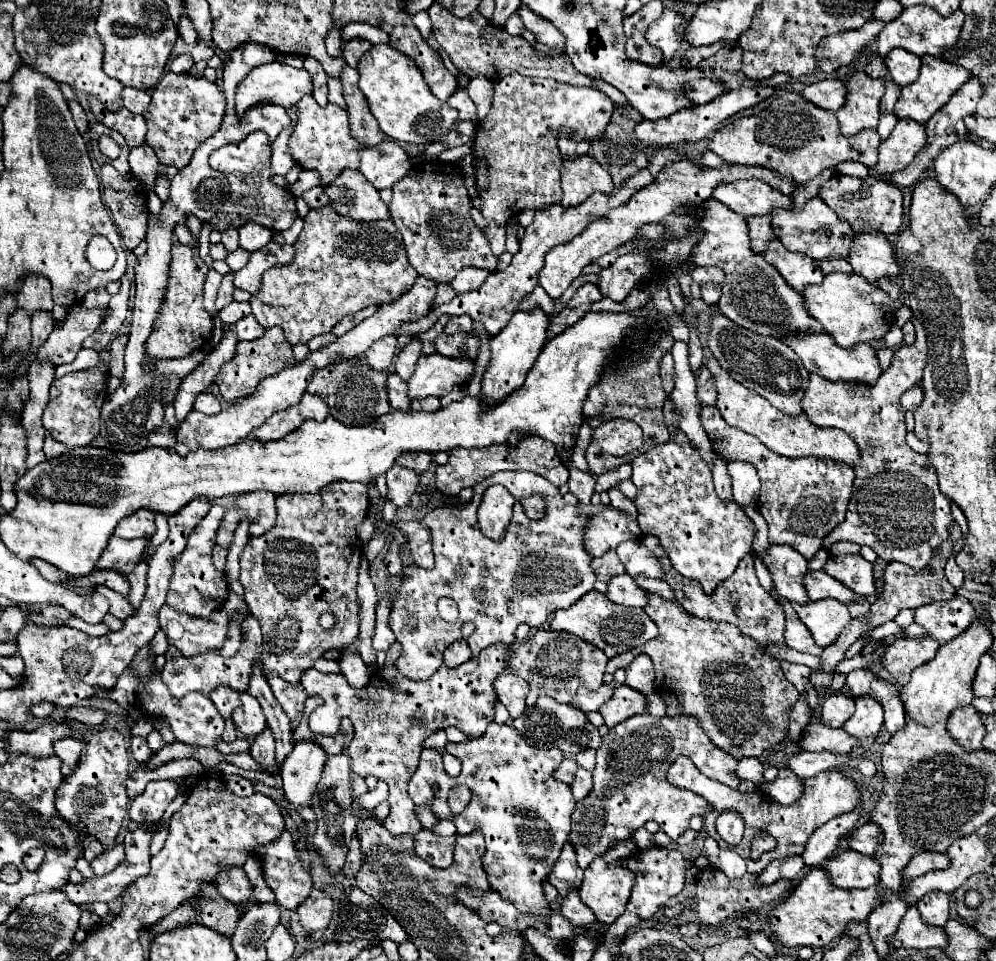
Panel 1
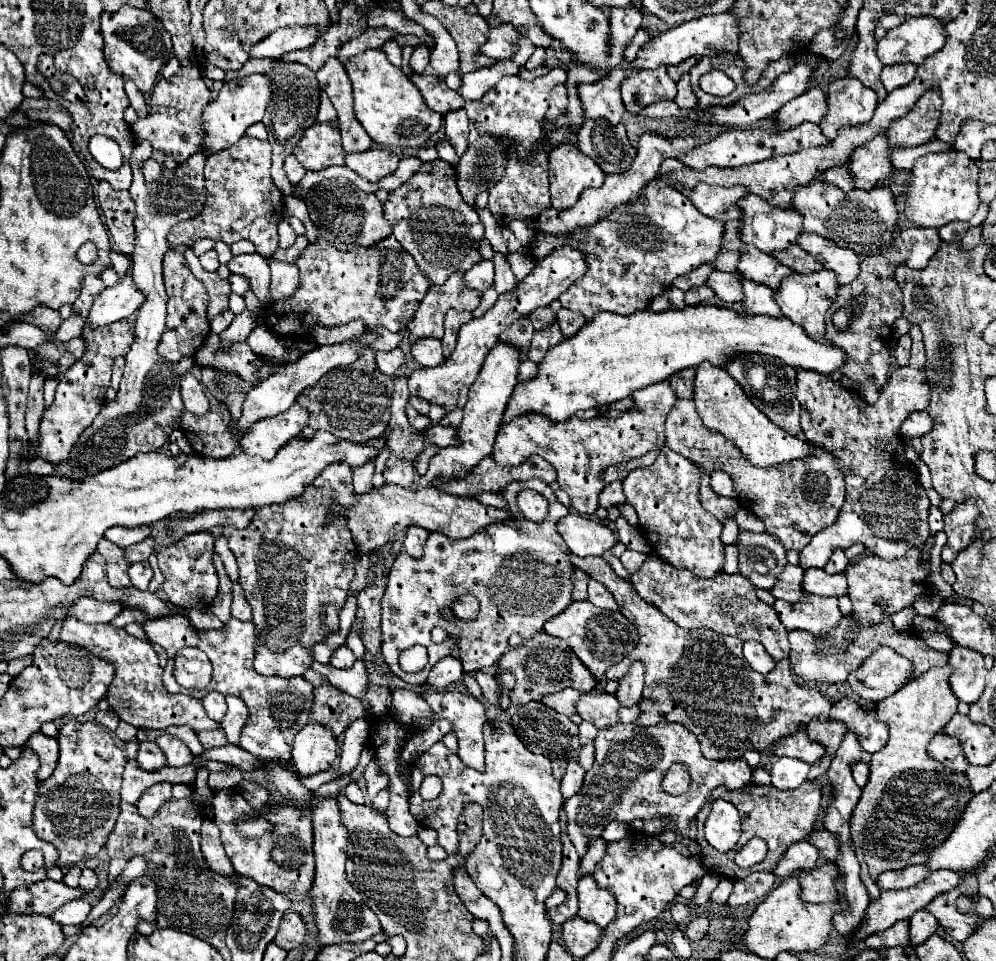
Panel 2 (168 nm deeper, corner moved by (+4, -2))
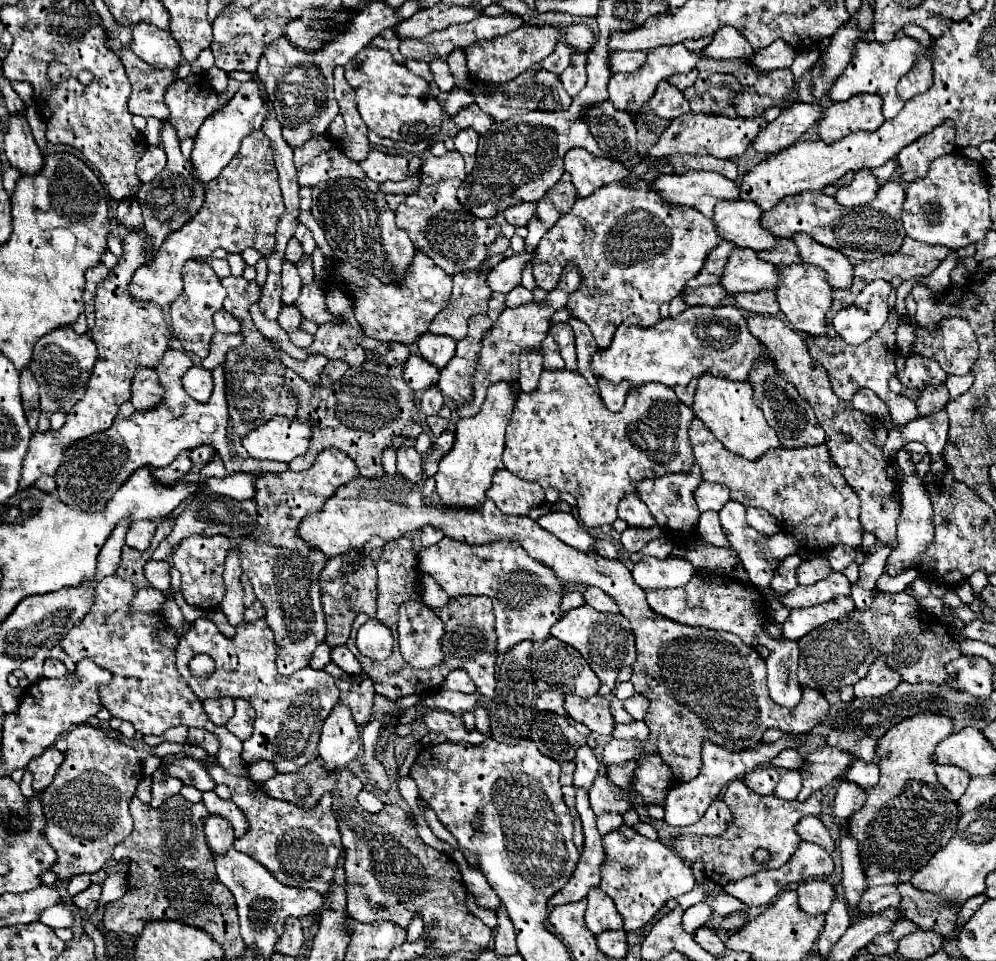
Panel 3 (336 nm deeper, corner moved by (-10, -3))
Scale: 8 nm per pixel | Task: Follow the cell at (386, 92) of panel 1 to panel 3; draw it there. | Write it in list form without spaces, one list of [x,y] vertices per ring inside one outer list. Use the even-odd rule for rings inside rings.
[[[364,48],[346,66],[346,80],[356,92],[356,106],[360,118],[382,138],[394,142],[420,142],[440,132],[444,112],[440,102],[432,96],[430,86],[424,78],[412,74],[406,66],[400,66],[388,50]]]

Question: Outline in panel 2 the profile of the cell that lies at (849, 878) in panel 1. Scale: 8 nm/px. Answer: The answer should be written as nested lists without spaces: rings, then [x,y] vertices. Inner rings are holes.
[[[826,861],[824,865],[802,873],[802,899],[808,903],[826,903],[826,901],[836,901],[838,891],[836,891],[836,879],[838,871],[834,861]]]

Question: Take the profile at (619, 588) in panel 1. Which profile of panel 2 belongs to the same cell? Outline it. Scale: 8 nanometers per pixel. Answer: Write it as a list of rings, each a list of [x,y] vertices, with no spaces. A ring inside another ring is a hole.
[[[590,579],[590,583],[588,583],[588,601],[602,609],[612,609],[612,611],[618,609],[616,599],[612,599],[612,593],[608,589],[604,589],[602,583],[596,583],[594,579]]]

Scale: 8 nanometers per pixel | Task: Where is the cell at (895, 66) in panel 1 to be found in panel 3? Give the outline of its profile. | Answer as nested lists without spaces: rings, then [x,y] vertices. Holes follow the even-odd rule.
[[[918,56],[914,68],[904,74],[898,82],[898,94],[902,100],[910,100],[912,96],[924,94],[932,84],[932,62],[926,56]]]

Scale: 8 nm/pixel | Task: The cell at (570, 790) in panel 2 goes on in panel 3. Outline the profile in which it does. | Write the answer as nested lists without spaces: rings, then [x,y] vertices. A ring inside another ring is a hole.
[[[580,746],[576,750],[574,764],[576,764],[574,786],[590,790],[590,784],[594,782],[594,778],[598,776],[598,770],[600,770],[600,762],[598,762],[596,754],[592,752],[592,748],[590,746]]]

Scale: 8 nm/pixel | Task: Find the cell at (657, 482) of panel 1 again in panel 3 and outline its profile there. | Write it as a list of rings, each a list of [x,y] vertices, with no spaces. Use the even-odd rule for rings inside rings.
[[[694,464],[690,474],[670,474],[656,480],[642,480],[642,484],[638,484],[638,496],[650,508],[658,526],[668,530],[678,530],[678,532],[694,532],[700,516],[694,500],[694,490],[698,488],[700,482],[702,482],[700,470]]]

